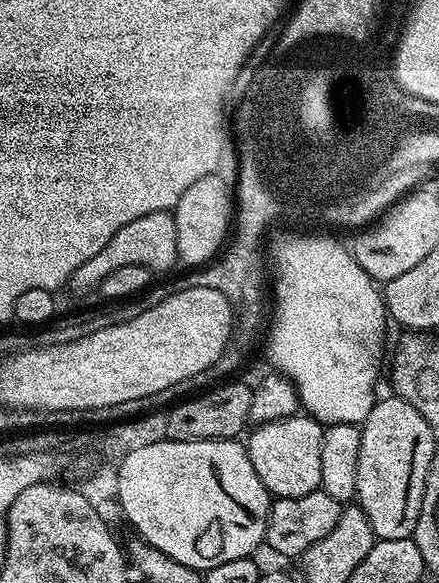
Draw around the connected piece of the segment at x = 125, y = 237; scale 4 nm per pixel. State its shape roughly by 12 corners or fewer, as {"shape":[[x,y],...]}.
{"shape":[[146,213],[72,274],[88,295],[114,269],[177,266],[175,214]]}

